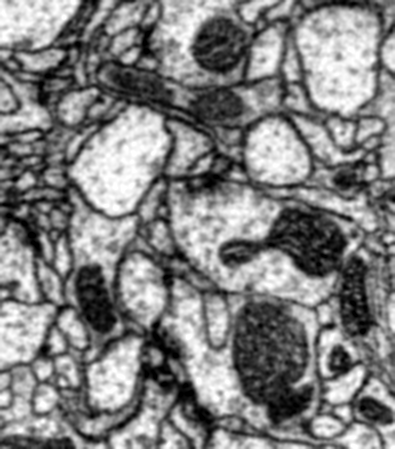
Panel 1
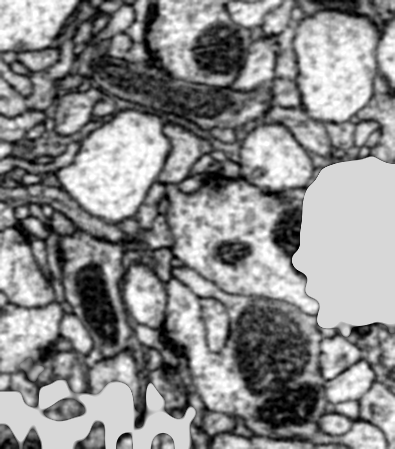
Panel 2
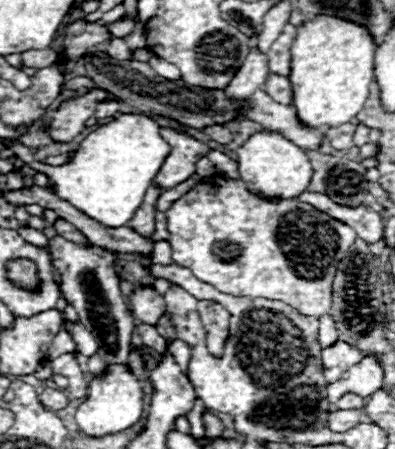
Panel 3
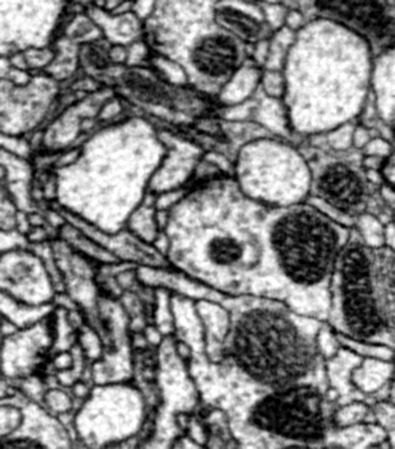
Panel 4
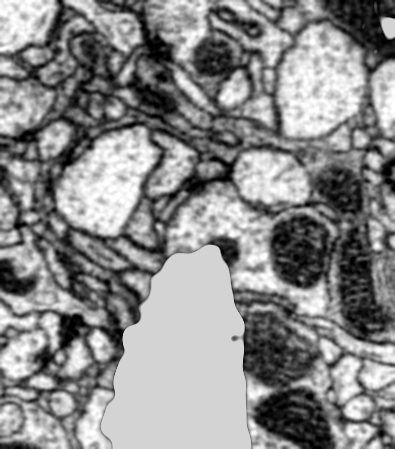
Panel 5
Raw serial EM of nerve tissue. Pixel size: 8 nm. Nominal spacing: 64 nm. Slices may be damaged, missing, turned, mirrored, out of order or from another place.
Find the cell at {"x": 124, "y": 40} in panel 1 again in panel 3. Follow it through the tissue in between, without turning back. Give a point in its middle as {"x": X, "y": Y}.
{"x": 119, "y": 49}

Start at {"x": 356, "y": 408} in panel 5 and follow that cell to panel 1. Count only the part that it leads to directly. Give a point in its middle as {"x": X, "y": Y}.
{"x": 323, "y": 427}

